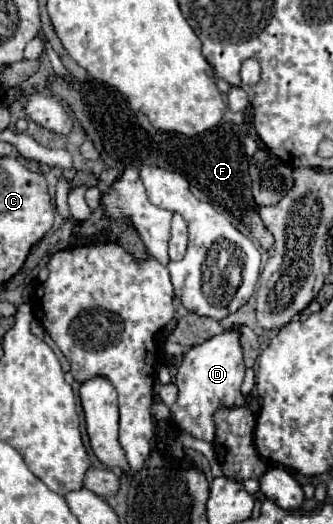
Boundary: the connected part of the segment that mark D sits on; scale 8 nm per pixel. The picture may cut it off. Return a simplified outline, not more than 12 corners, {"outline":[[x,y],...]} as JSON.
{"outline":[[236,330],[190,348],[170,406],[214,442],[216,410],[244,406]]}

